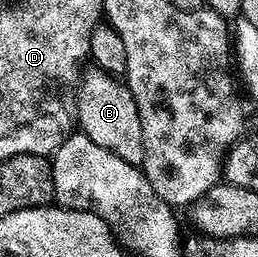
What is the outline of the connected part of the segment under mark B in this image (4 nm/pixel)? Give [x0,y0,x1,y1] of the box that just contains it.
[77,66,144,164]

